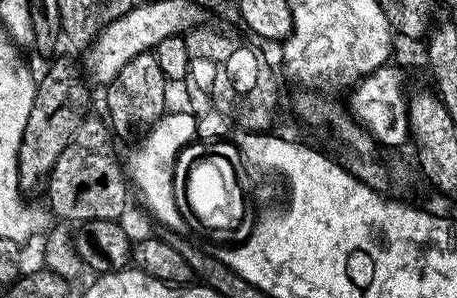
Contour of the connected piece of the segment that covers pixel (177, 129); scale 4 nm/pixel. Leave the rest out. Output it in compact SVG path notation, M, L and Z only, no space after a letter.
M191 110L176 111L173 115L172 112L166 113L157 123L147 128L148 136L133 149L132 156L126 159L126 171L135 194L137 191L141 201L148 206L149 213L168 227L181 222L174 197L174 169L180 150L197 138L196 127L198 128L198 120Z

